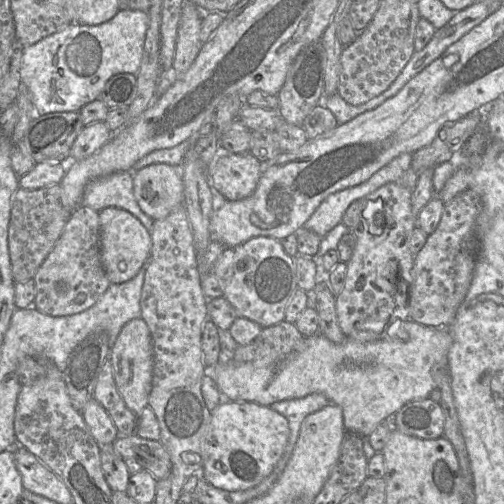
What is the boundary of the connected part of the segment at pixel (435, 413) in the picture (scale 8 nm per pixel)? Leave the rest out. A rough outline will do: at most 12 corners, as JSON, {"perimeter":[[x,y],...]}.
{"perimeter":[[428,397],[407,402],[391,424],[406,435],[444,436],[441,405]]}

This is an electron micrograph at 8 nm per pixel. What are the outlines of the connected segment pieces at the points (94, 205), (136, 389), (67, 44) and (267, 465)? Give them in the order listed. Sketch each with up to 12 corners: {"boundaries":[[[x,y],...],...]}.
{"boundaries":[[[133,172],[92,179],[81,205],[98,212],[124,209],[149,233],[153,220],[139,208]],[[145,321],[127,322],[111,348],[113,376],[137,416],[152,388]],[[147,12],[71,24],[25,47],[37,113],[79,112],[137,76]],[[220,404],[202,441],[203,477],[252,488],[288,438],[282,414]]]}

